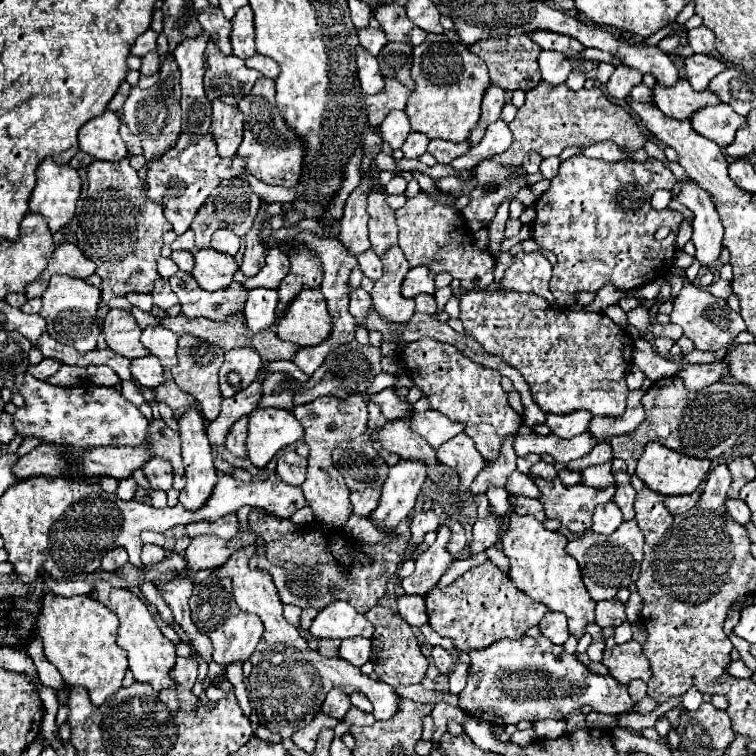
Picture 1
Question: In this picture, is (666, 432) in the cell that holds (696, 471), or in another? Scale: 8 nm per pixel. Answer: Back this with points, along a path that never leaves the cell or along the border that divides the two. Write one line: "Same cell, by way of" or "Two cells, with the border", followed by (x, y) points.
Two cells, with the border (635, 473), (638, 460), (642, 457), (646, 444), (655, 441), (661, 442), (661, 445), (676, 452), (686, 454), (686, 456), (711, 461)

